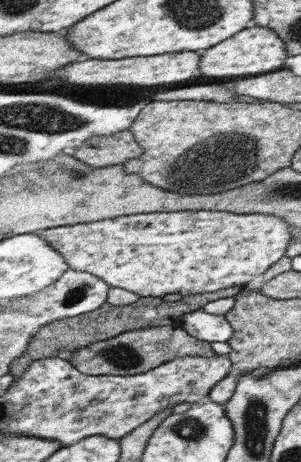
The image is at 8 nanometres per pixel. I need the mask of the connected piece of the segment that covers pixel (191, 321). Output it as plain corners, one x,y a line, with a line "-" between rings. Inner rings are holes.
201,309
184,313
180,317
182,328
196,339
208,343
214,341
228,341
234,337
234,328
225,315
207,313

